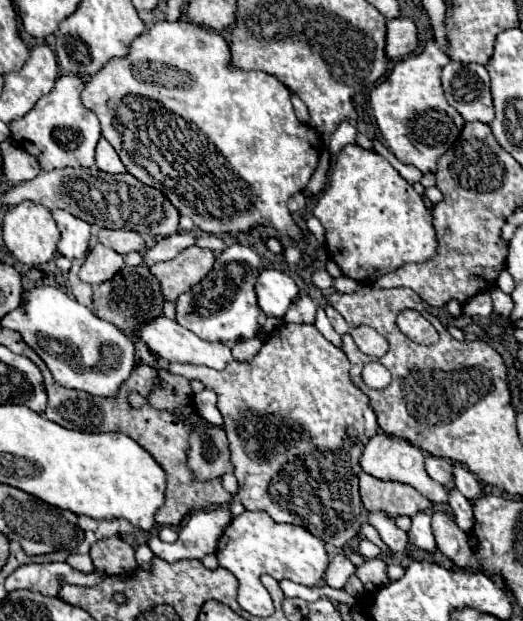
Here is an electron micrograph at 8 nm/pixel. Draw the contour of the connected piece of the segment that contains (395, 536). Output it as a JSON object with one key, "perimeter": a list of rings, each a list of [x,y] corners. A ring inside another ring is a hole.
{"perimeter":[[[374,512],[374,514],[368,514],[368,520],[380,532],[382,540],[388,544],[388,548],[392,552],[404,552],[404,550],[408,550],[408,534],[402,532],[394,524],[394,520],[390,516],[380,514],[380,512]]]}

